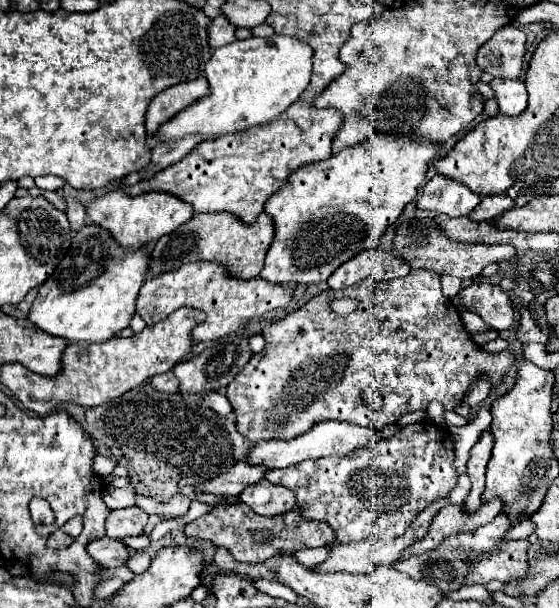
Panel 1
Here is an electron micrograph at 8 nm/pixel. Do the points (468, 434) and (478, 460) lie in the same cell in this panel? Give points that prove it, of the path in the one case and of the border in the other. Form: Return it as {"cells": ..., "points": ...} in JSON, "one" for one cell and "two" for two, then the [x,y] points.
{"cells":"two","points":[[467,472],[467,461],[469,460],[473,445],[479,440],[483,431],[490,430]]}

